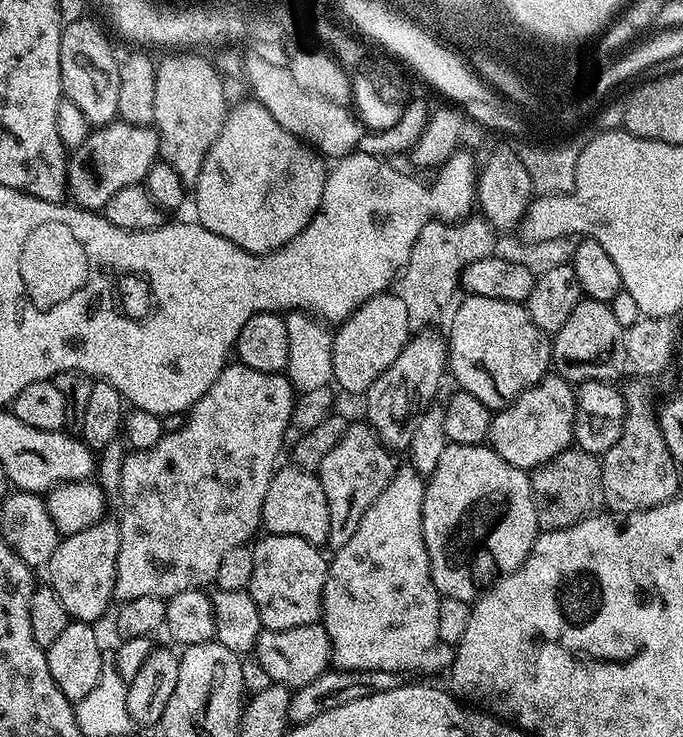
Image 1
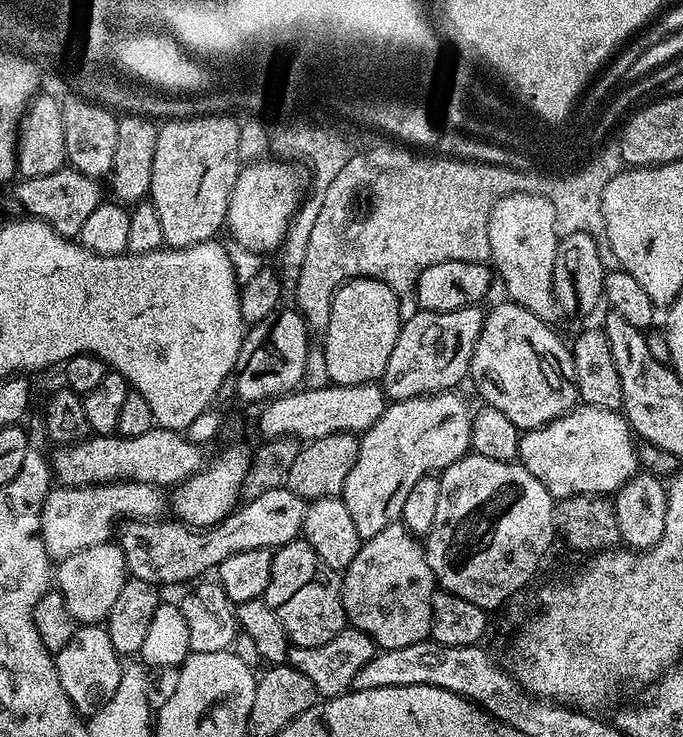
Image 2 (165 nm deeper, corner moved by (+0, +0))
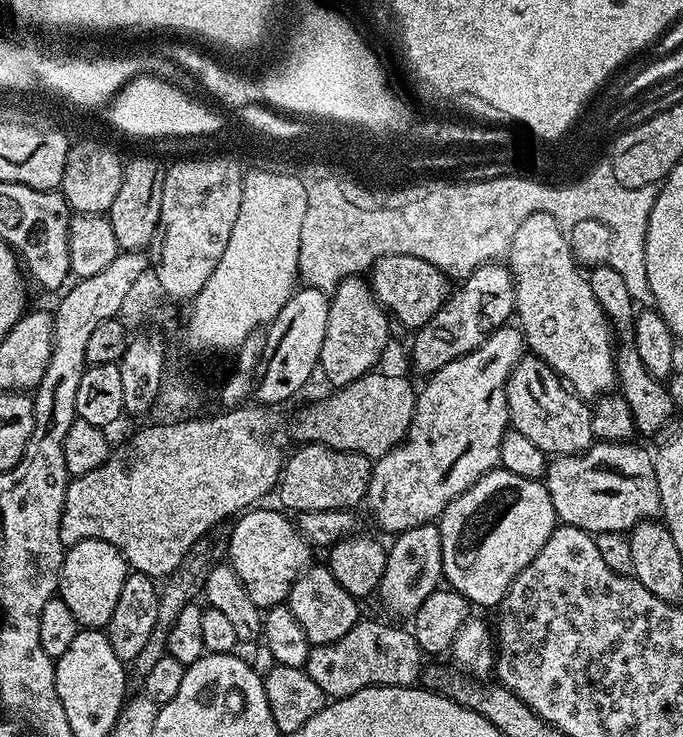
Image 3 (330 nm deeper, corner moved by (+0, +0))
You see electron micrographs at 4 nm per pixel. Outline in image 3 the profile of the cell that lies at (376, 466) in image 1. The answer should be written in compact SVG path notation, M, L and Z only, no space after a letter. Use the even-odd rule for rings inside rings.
M519 327L495 328L482 346L431 373L429 380L432 381L424 389L419 389L407 436L372 466L366 508L372 511L382 531L397 534L439 521L451 500L461 496L469 486L478 482L478 478L499 465L502 438L510 431L506 398L508 376L525 352L526 341Z

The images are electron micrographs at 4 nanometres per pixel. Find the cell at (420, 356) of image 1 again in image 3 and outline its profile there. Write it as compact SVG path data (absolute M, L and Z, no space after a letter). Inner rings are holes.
M489 262L475 268L459 281L460 289L453 291L448 300L420 328L415 329L412 340L412 364L420 372L431 374L442 370L450 362L470 354L495 328L505 327L513 319L516 295L512 273L503 263Z

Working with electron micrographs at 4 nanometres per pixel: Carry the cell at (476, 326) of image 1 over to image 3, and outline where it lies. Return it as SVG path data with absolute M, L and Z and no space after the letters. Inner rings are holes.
M531 354L520 357L508 376L506 398L511 427L530 438L530 442L549 457L574 456L585 452L594 443L590 430L592 408L584 405L587 403L542 358Z

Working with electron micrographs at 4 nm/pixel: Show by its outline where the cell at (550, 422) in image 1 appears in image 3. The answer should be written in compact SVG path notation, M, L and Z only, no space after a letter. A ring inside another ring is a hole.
M601 440L592 443L585 452L577 455L557 456L549 463L542 482L548 487L550 502L554 502L557 521L580 528L583 532L627 533L640 521L661 515L660 478L656 475L653 453L639 448L636 442Z

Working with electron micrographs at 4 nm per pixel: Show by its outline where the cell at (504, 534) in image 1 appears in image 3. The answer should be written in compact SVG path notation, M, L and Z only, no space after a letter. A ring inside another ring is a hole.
M499 466L474 482L458 498L454 498L440 515L438 525L442 540L443 579L447 587L468 600L469 605L495 609L507 594L509 586L534 562L538 550L546 546L546 538L558 527L554 502L550 502L548 487L539 480L521 478Z

